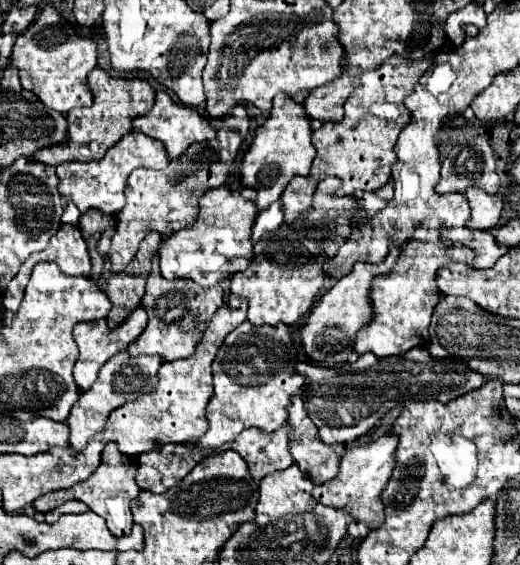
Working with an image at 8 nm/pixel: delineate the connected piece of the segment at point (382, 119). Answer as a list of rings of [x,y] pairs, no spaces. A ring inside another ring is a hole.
[[[436,51],[422,57],[422,61],[412,61],[402,55],[392,55],[386,63],[378,69],[368,71],[360,77],[360,85],[354,89],[354,95],[344,105],[344,119],[342,123],[322,123],[320,129],[312,133],[316,157],[312,161],[312,169],[308,177],[294,177],[282,193],[284,205],[284,221],[292,223],[300,215],[310,209],[310,197],[316,191],[316,185],[326,177],[334,175],[342,179],[338,195],[352,195],[356,191],[376,191],[386,185],[390,179],[392,165],[396,163],[394,145],[398,141],[400,131],[410,121],[410,113],[402,111],[402,103],[396,103],[394,91],[390,89],[392,83],[386,83],[386,75],[418,75],[420,67],[430,67]],[[388,119],[388,125],[386,125]]]

